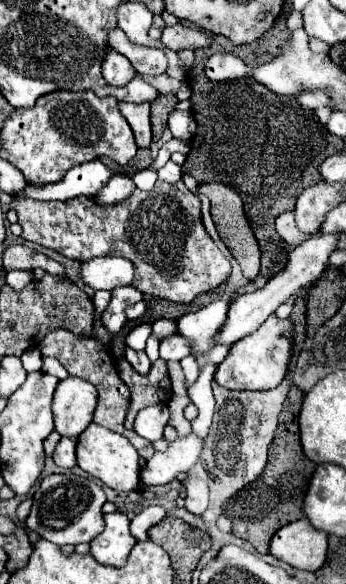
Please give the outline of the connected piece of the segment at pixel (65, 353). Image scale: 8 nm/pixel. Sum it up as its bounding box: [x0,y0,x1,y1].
[39,328,155,460]

